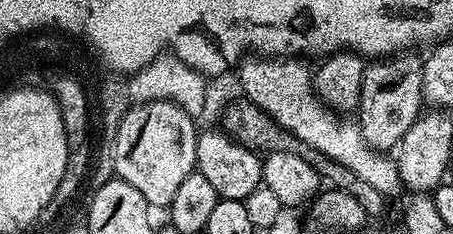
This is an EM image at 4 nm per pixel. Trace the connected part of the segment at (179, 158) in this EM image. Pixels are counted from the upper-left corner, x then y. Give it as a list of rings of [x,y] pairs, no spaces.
[[[143,102],[130,105],[127,116],[118,126],[117,135],[111,141],[111,151],[114,156],[114,172],[116,177],[122,178],[139,196],[149,202],[150,207],[167,208],[175,197],[175,191],[187,176],[194,173],[197,164],[197,135],[198,123],[190,118],[182,106],[170,102]]]

